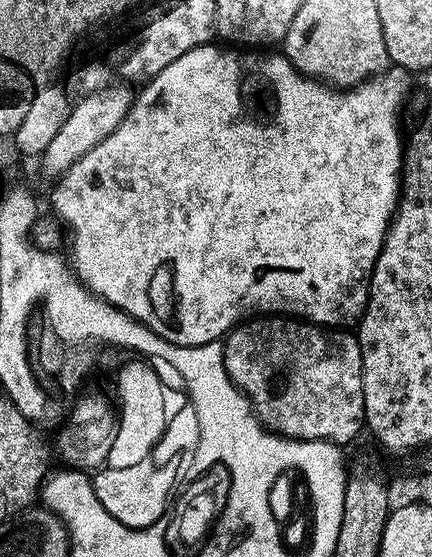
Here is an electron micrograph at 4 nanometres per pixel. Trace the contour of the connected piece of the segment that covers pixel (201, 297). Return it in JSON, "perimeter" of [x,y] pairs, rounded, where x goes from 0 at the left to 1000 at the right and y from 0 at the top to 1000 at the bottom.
{"perimeter":[[[500,75],[470,79],[449,90],[431,90],[431,97],[421,97],[421,104],[403,104],[403,111],[394,111],[394,118],[384,118],[384,126],[375,126],[363,136],[354,136],[322,160],[326,165],[319,165],[319,171],[308,178],[301,197],[292,205],[292,212],[282,212],[273,233],[264,233],[264,241],[255,241],[255,248],[227,255],[227,262],[218,262],[218,269],[190,276],[190,284],[181,284],[181,291],[171,291],[171,298],[162,298],[162,305],[144,311],[123,329],[130,332],[120,338],[123,375],[118,379],[144,397],[155,422],[167,422],[162,479],[174,488],[176,501],[204,522],[215,524],[220,531],[231,531],[245,544],[264,548],[266,553],[278,553],[292,566],[308,567],[322,582],[350,589],[356,600],[366,600],[384,614],[410,618],[424,625],[456,625],[470,618],[502,616],[512,607],[525,605],[528,598],[549,582],[576,571],[600,571],[632,564],[692,571],[706,578],[743,585],[806,585],[813,575],[815,580],[831,576],[843,564],[843,553],[852,546],[850,508],[861,501],[870,465],[889,440],[889,424],[898,417],[900,402],[907,400],[907,390],[926,355],[926,325],[935,298],[935,251],[931,250],[931,223],[926,230],[926,201],[931,208],[931,196],[949,172],[949,163],[944,165],[947,131],[938,129],[933,122],[907,118],[856,144],[840,144],[822,158],[789,162],[743,151],[738,144],[718,144],[711,136],[697,135],[694,127],[653,97],[618,101],[611,93],[618,92],[549,90],[544,84],[512,83]]]}

